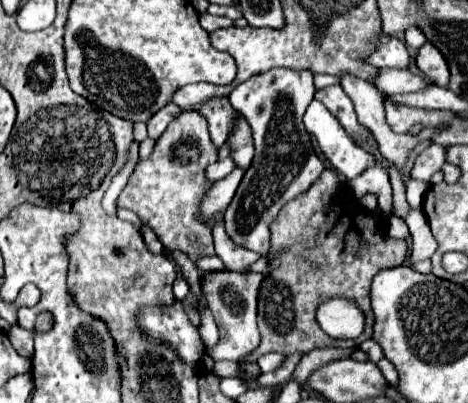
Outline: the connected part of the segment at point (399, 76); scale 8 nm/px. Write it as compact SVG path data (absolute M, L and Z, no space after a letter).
M385 67L377 69L373 85L383 93L413 93L425 87L427 83L419 75L413 75L409 69Z

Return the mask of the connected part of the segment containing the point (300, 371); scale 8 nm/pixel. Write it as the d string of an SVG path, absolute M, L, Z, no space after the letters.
M319 347L319 349L313 349L309 353L303 355L301 363L297 365L297 371L293 373L293 379L299 381L299 385L305 385L305 379L309 373L313 373L317 367L321 367L321 363L329 363L333 359L339 359L339 357L349 357L351 353L355 351L355 347L349 347L349 349L341 349L341 347Z

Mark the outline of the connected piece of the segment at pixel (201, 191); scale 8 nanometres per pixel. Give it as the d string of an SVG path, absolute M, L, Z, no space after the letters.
M185 111L157 139L153 153L139 161L117 203L145 219L155 229L163 245L183 251L193 263L197 263L199 257L215 255L211 227L199 221L199 203L211 187L205 177L205 169L215 161L217 147L209 137L207 119L199 113Z

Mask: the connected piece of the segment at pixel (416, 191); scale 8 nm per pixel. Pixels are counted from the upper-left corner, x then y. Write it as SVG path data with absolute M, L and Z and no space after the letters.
M411 179L411 181L407 183L407 201L409 201L409 205L413 205L413 207L421 207L421 203L423 203L423 195L425 195L427 187L429 187L427 183L421 183L421 181Z

